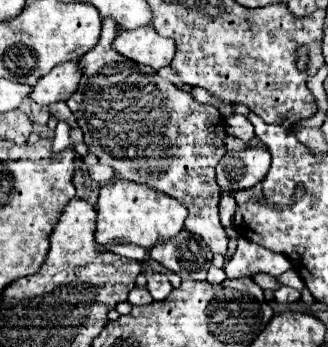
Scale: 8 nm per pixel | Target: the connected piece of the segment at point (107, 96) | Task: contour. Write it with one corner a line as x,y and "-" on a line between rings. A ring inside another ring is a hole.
114,18
102,20
102,34
100,34
98,44
78,60
82,68
80,86
72,94
72,98
68,98
66,102
68,108
76,116
80,130
84,132
84,142
88,150
100,158
102,164
108,164
114,168
116,178
148,184
176,200
182,200
182,204
188,208
186,228
190,232
196,232
214,254
226,254
228,236
218,218
220,188
216,184
216,174
214,174
218,160
226,152
224,118
214,106
196,102
188,92
160,78
150,66
136,64
124,58
122,54
118,54
112,47
116,38
116,28
118,24

